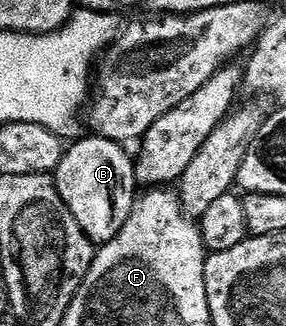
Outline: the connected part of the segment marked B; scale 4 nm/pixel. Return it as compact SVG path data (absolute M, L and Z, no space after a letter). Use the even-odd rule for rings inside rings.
M89 137L80 139L71 150L69 147L63 153L52 177L58 195L83 234L95 244L105 244L115 238L120 228L124 228L128 216L134 211L136 166L119 143L107 138Z

